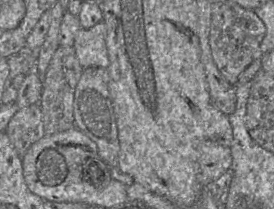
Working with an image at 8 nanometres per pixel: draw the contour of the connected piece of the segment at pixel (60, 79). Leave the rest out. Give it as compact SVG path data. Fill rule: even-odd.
M60 45L52 55L43 74L37 73L42 81L42 93L38 105L42 112L45 136L74 128L74 93L84 67L80 64L73 46Z

